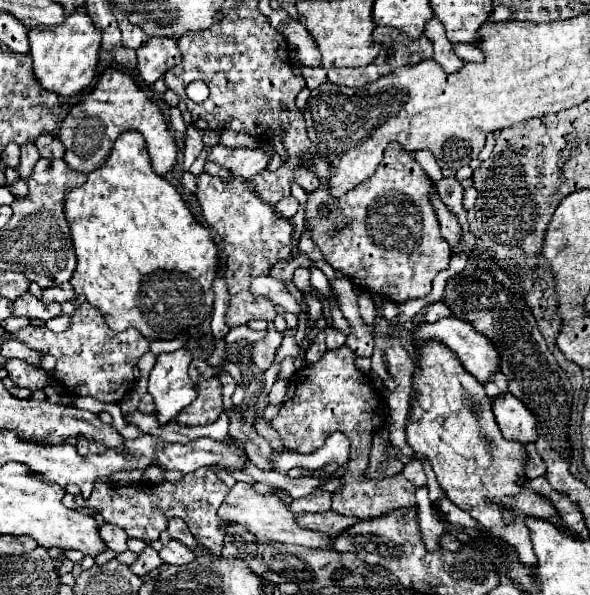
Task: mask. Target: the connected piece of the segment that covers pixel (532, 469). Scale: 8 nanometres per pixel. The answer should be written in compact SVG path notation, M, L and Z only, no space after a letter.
M528 443L528 445L524 445L524 449L526 449L526 455L528 455L528 461L526 461L526 465L524 465L524 473L526 473L526 477L534 479L534 477L540 477L540 475L544 475L544 471L546 471L546 465L544 465L544 461L540 459L540 455L536 453L536 449L534 449L534 443Z

